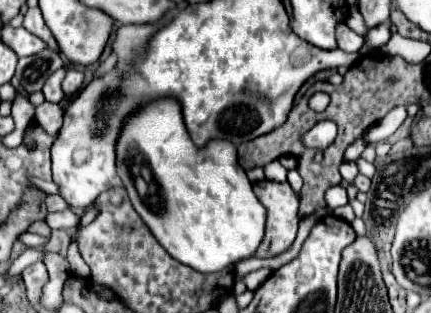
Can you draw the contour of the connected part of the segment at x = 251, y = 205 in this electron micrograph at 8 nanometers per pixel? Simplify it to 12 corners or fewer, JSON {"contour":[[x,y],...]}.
{"contour":[[173,97],[129,115],[117,173],[171,257],[255,253],[265,207],[231,141]]}

